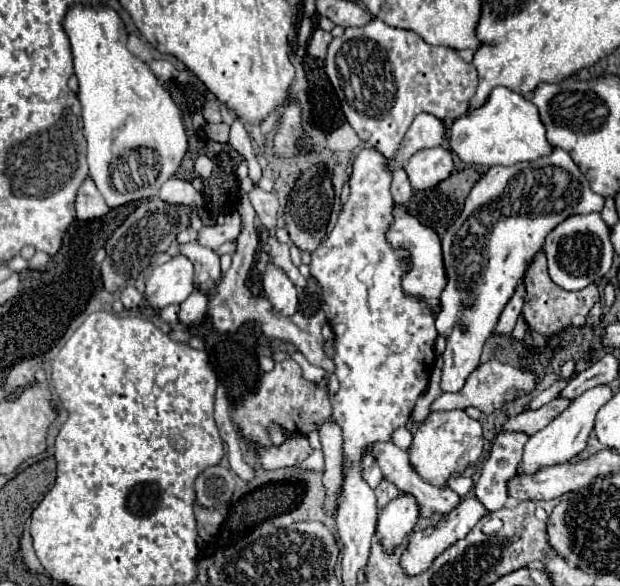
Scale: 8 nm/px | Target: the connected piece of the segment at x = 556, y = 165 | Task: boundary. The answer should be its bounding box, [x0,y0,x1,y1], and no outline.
[436,148,604,392]

